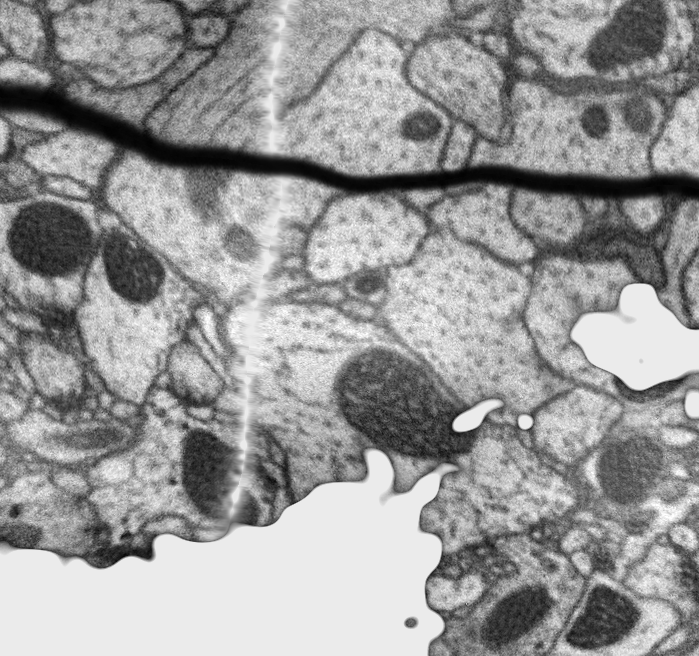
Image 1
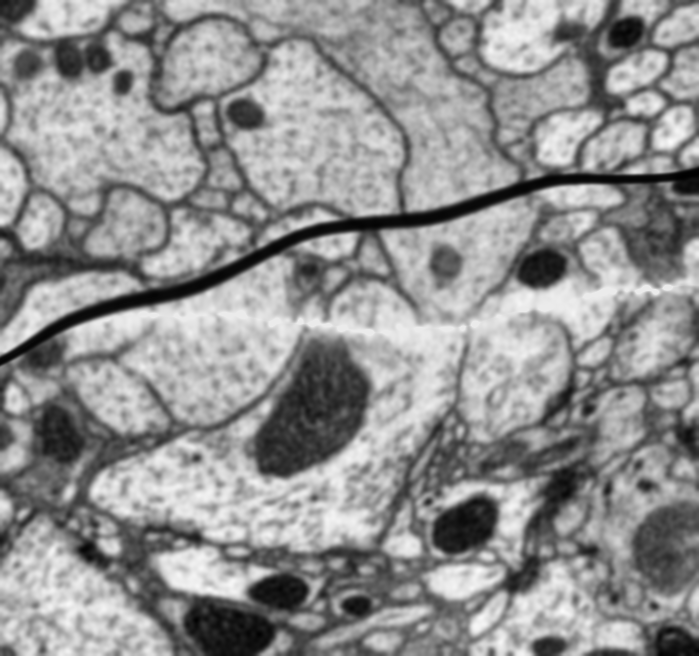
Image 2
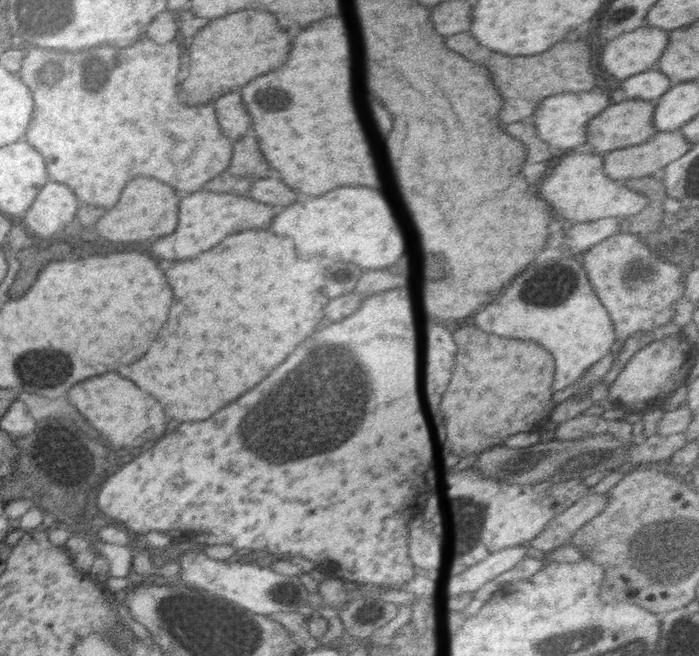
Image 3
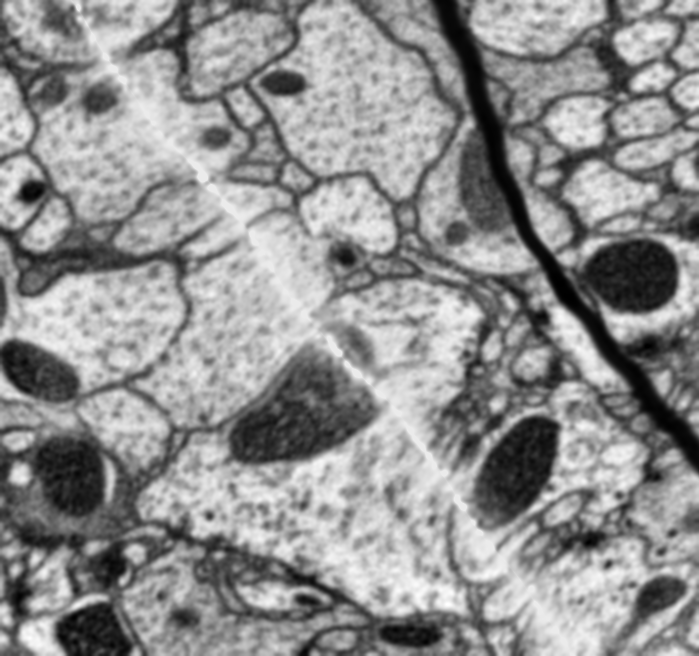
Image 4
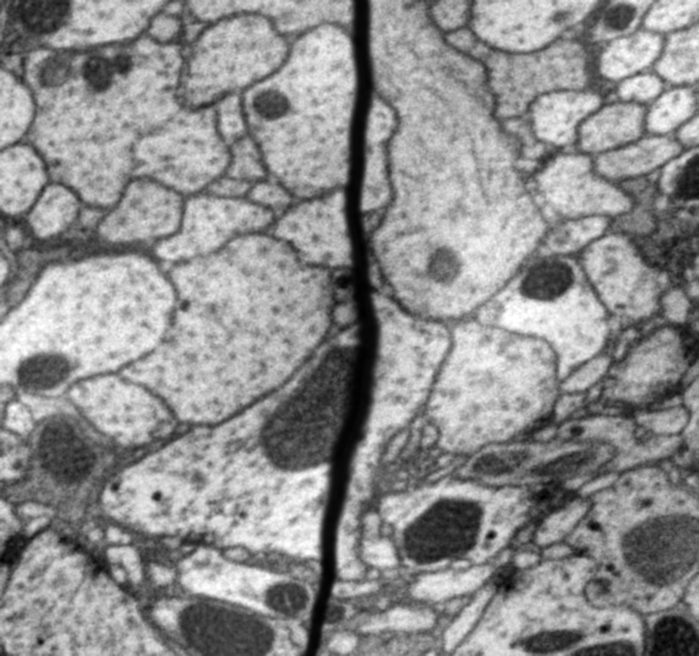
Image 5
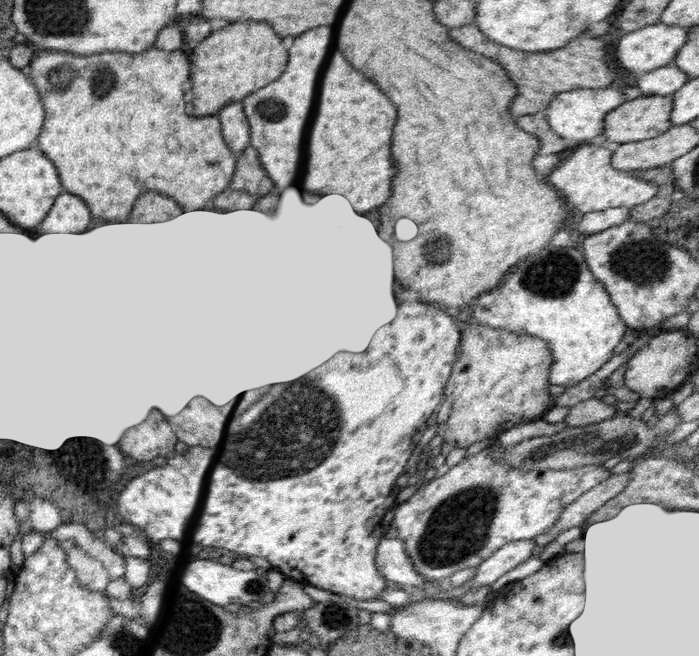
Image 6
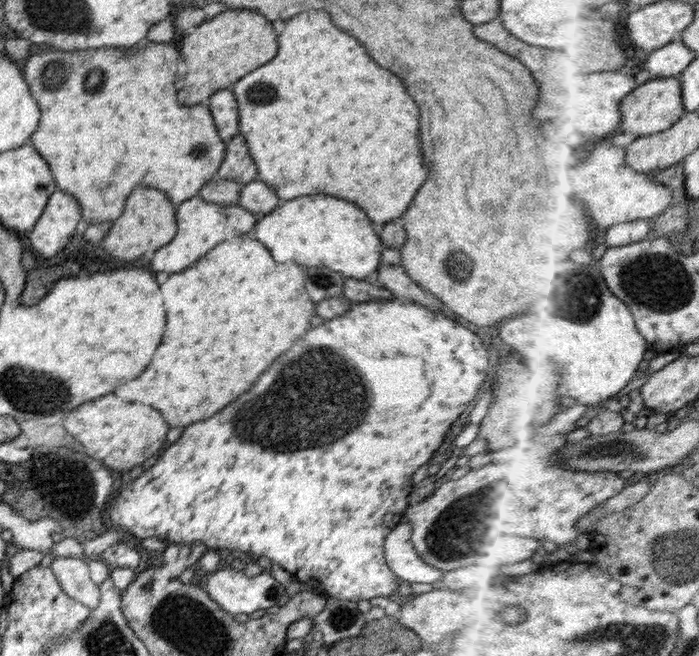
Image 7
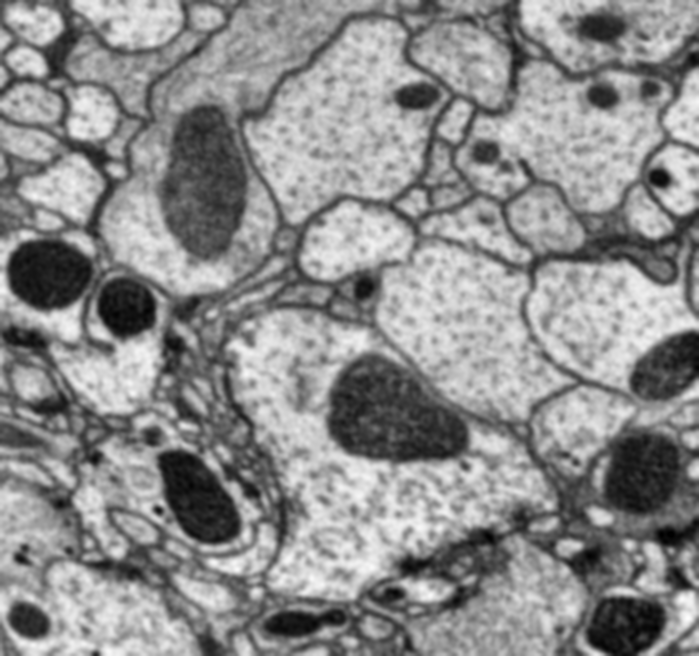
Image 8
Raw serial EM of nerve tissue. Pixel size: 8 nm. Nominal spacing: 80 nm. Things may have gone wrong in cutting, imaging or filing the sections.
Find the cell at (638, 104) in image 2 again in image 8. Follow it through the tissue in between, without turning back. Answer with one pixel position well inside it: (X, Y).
(27, 63)

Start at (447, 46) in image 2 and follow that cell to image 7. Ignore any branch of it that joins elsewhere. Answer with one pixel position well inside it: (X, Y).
(484, 7)

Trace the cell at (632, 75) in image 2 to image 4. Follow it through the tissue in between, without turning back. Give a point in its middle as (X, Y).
(651, 39)

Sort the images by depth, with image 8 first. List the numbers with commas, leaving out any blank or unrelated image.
8, 4, 1, 7, 6, 3, 5, 2

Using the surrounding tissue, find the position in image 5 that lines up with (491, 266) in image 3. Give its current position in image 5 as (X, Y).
(495, 261)

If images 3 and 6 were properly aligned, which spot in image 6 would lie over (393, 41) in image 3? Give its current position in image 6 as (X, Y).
(394, 33)

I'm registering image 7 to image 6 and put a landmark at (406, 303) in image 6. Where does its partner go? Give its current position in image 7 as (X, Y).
(432, 314)

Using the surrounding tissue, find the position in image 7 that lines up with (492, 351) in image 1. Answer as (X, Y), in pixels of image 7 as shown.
(206, 348)

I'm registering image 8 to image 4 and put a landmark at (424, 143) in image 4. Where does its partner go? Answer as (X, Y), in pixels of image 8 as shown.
(278, 166)

